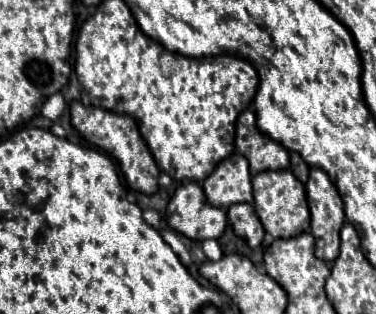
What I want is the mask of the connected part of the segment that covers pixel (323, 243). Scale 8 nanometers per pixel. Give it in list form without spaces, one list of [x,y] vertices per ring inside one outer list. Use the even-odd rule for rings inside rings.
[[[317,167],[309,171],[305,191],[311,211],[311,233],[315,237],[315,257],[331,263],[339,255],[339,229],[345,221],[343,201],[327,173]]]

